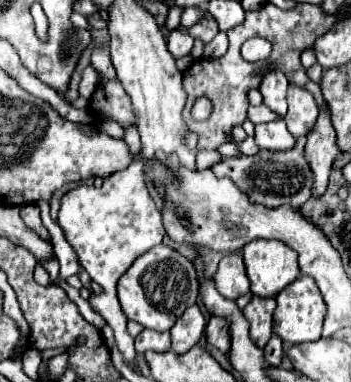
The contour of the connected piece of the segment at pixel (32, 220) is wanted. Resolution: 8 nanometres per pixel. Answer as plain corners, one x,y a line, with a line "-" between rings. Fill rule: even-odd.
23,205
21,207
21,215
23,215
23,221
25,221
25,225
29,227
29,229
33,229
35,233
39,233
45,241
49,241
47,237
49,237
49,231
43,227
43,223
41,223
41,217
39,217
39,207
37,205

